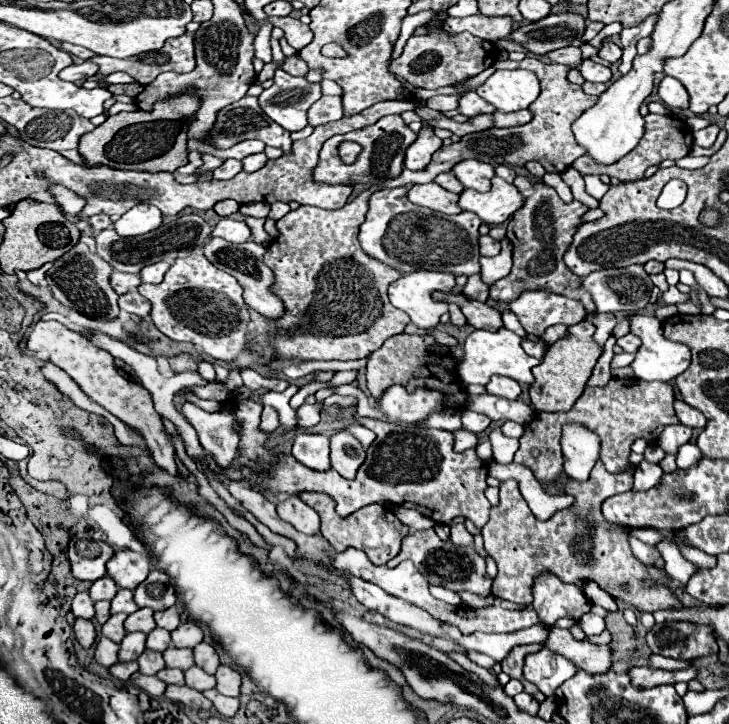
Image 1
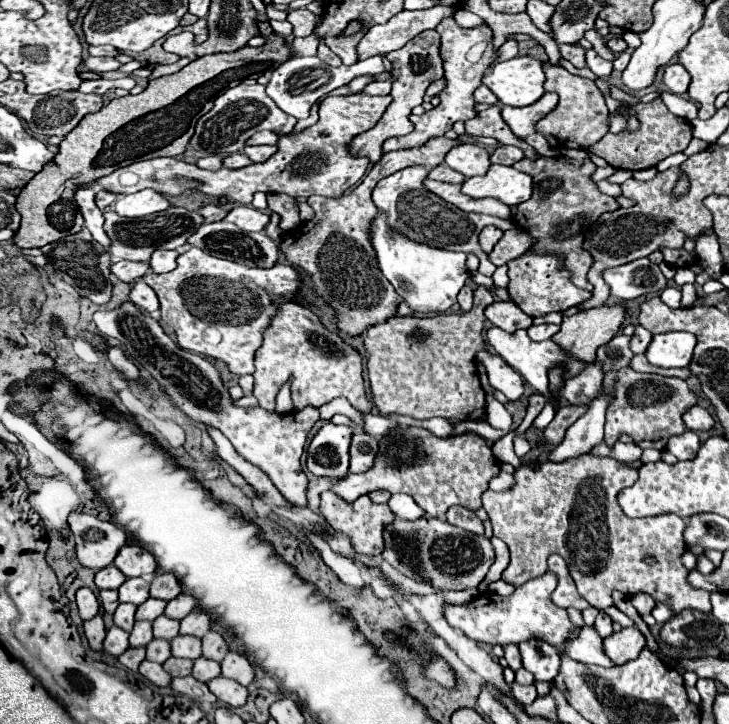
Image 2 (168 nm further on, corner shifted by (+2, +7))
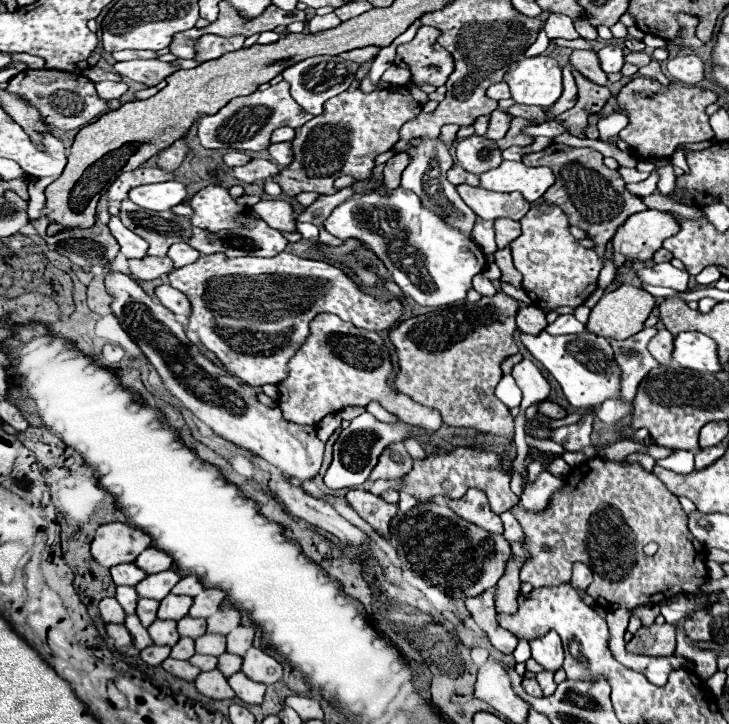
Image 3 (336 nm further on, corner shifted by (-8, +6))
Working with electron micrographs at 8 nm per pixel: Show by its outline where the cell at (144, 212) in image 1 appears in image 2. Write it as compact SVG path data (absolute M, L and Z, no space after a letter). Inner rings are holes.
M144 189L144 191L132 193L132 195L124 195L124 197L116 199L116 203L114 203L114 211L126 219L142 219L146 215L160 213L164 209L168 209L166 197L152 191L152 189Z

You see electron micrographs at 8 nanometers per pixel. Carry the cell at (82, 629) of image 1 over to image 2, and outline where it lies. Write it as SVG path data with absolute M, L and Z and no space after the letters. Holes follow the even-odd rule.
M100 615L92 617L90 621L84 621L84 635L92 649L96 649L96 651L102 649L102 639L106 637L106 631L104 631L104 623L102 623Z

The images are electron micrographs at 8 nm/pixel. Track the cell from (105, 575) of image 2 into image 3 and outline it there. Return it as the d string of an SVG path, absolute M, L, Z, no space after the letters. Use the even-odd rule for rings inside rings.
M134 562L130 564L118 564L112 570L112 580L116 586L136 586L146 578L146 572L140 570Z

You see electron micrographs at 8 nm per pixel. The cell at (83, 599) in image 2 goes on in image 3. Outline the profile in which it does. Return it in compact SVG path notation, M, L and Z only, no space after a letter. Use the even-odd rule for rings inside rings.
M104 598L100 602L100 614L102 614L104 622L114 622L114 624L124 624L124 618L126 618L126 614L116 598Z

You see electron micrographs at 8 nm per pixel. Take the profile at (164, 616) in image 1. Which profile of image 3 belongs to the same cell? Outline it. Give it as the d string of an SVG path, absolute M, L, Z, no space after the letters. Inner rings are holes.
M210 588L210 590L202 590L196 598L194 604L190 608L190 616L192 618L208 618L212 616L212 612L216 612L220 608L220 604L224 602L224 592L218 588Z

